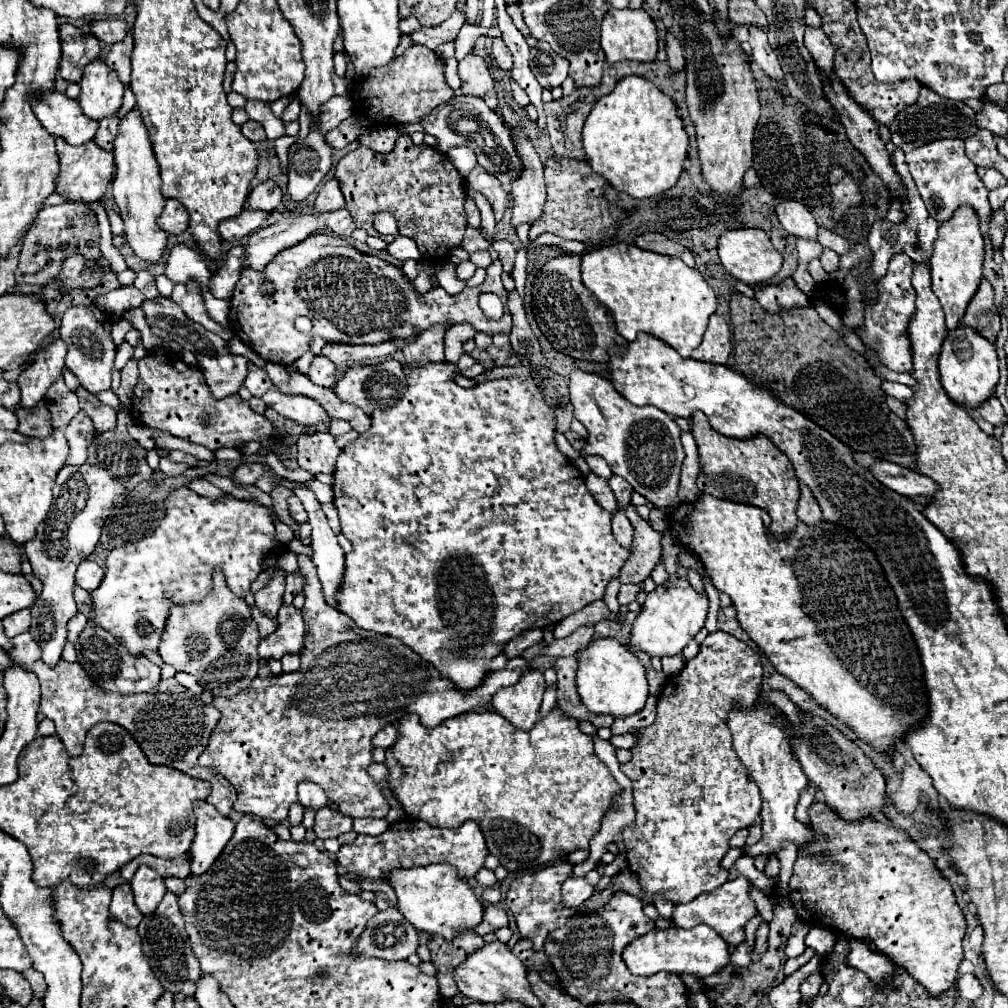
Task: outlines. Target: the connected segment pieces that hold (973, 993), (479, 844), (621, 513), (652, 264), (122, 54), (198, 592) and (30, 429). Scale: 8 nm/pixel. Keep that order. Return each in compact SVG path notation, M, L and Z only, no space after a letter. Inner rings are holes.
M963 974L959 980L957 980L957 990L959 990L959 996L967 998L967 1000L975 1000L981 996L981 984L979 980L975 978L975 974Z
M405 818L391 824L389 830L379 836L357 836L353 842L343 844L341 850L337 852L337 860L345 870L373 880L383 880L391 870L397 868L415 868L415 866L429 866L439 862L455 866L461 878L471 878L479 868L483 868L487 854L489 850L483 832L479 824L473 820L467 820L459 828L441 830L429 826L423 820Z
M617 510L613 514L613 534L615 538L625 544L625 548L631 548L631 540L633 540L633 526L629 522L629 518L625 516L625 510Z
M633 244L585 252L581 276L583 284L613 312L617 332L627 342L633 342L639 332L647 332L667 342L683 358L689 358L701 344L709 316L717 310L717 296L697 268L689 268L679 258L647 252Z
M127 34L125 40L111 46L105 64L119 74L119 80L129 86L131 79L131 52L133 52L133 36Z
M179 488L171 492L171 496L165 500L165 506L167 506L165 518L151 536L123 544L109 552L105 578L101 586L91 594L93 598L91 620L95 620L99 626L111 632L119 640L119 644L123 644L129 652L135 652L135 656L147 650L149 652L157 650L163 624L167 622L169 604L201 600L211 590L211 572L215 568L223 570L229 588L237 596L245 596L249 592L249 584L261 572L265 554L269 552L275 554L277 550L277 542L273 538L275 526L271 522L271 510L259 506L257 502L241 502L233 496L225 496L221 500L209 500L195 494L189 488Z
M37 402L29 410L23 408L21 404L17 404L15 414L19 418L17 432L25 434L25 436L37 436L37 438L51 434L51 414L43 402Z

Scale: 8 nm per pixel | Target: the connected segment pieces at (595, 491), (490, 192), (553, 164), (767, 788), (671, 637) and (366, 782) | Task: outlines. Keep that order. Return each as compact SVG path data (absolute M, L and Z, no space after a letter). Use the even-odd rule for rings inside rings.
M589 472L589 474L585 476L585 484L587 484L589 492L593 494L593 498L595 498L605 510L609 510L609 512L615 512L615 510L617 510L615 496L613 496L613 492L611 492L611 488L609 488L609 484L607 484L605 478Z
M477 166L469 176L467 176L467 184L475 190L481 192L493 206L495 212L495 220L499 222L503 218L503 212L509 204L509 194L503 188L503 184L499 180L495 180L495 176L491 176L489 172L483 172L481 166Z
M551 156L551 160L547 160L545 166L545 182L547 182L547 202L541 218L535 224L531 224L529 240L535 240L543 232L551 232L565 240L597 244L603 240L611 240L621 220L625 220L627 216L625 208L613 206L603 198L607 180L591 172L591 166L585 160Z
M733 704L733 710L727 716L727 724L733 734L733 748L737 750L739 760L745 764L749 776L755 780L755 784L761 790L763 798L763 808L761 808L761 818L763 818L763 838L755 846L743 848L745 856L756 857L759 854L777 854L781 848L781 842L791 840L799 848L803 848L807 842L815 838L815 832L807 826L795 820L795 806L799 802L801 792L807 788L807 776L803 774L797 758L793 756L793 746L791 746L791 736L789 736L789 726L783 718L781 710L775 706L757 706L753 704L749 710L741 708L739 704Z
M669 576L669 580L647 594L647 600L633 622L629 636L631 646L645 650L649 656L667 656L681 652L687 642L705 626L709 598L705 592L697 592L685 576Z
M297 554L297 562L301 572L287 574L287 586L283 594L283 602L291 604L293 598L303 590L305 604L305 640L301 652L301 668L297 672L281 672L273 674L265 660L259 662L257 678L251 686L241 690L233 698L213 698L213 706L221 712L221 720L211 734L209 746L199 756L199 764L207 768L215 768L221 772L237 790L235 810L241 814L253 814L267 822L283 822L289 814L291 802L297 800L297 784L299 780L311 780L319 784L327 798L339 806L345 816L351 818L385 818L389 812L389 802L385 800L381 786L367 774L367 766L371 758L371 740L383 728L383 724L395 722L411 712L419 714L421 724L427 728L435 728L447 718L459 716L463 712L483 708L491 704L493 694L499 688L511 686L519 680L519 676L529 668L523 658L507 660L507 666L497 672L487 672L485 680L479 688L471 692L461 692L449 678L445 678L433 664L419 658L409 646L401 644L397 638L379 636L375 632L367 632L355 626L349 616L343 616L333 606L323 600L321 584L315 572L315 564L309 556Z

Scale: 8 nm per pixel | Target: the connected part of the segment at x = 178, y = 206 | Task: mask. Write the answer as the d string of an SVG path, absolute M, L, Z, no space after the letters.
M167 200L165 210L159 216L159 226L169 234L181 234L189 226L189 212L179 200Z

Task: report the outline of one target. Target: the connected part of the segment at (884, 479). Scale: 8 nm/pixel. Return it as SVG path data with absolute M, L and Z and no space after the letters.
M875 462L869 472L887 488L903 496L925 496L931 498L937 490L935 482L911 468L903 468L891 462Z

